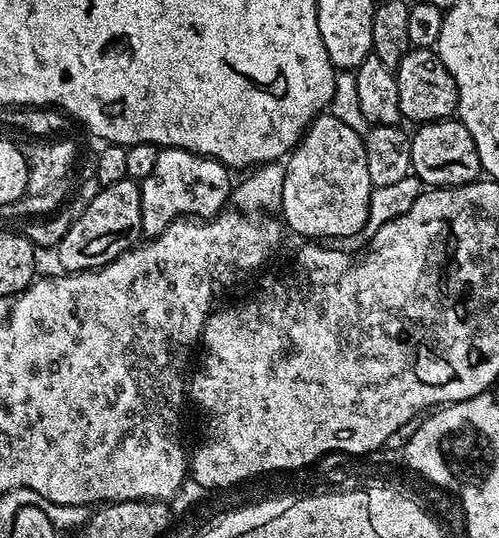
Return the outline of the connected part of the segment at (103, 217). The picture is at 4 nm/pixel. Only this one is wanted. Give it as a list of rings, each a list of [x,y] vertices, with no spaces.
[[[130,179],[102,186],[81,217],[73,223],[60,239],[60,270],[68,273],[84,273],[90,269],[100,269],[121,254],[126,253],[143,237],[141,227],[141,191],[139,182]]]

